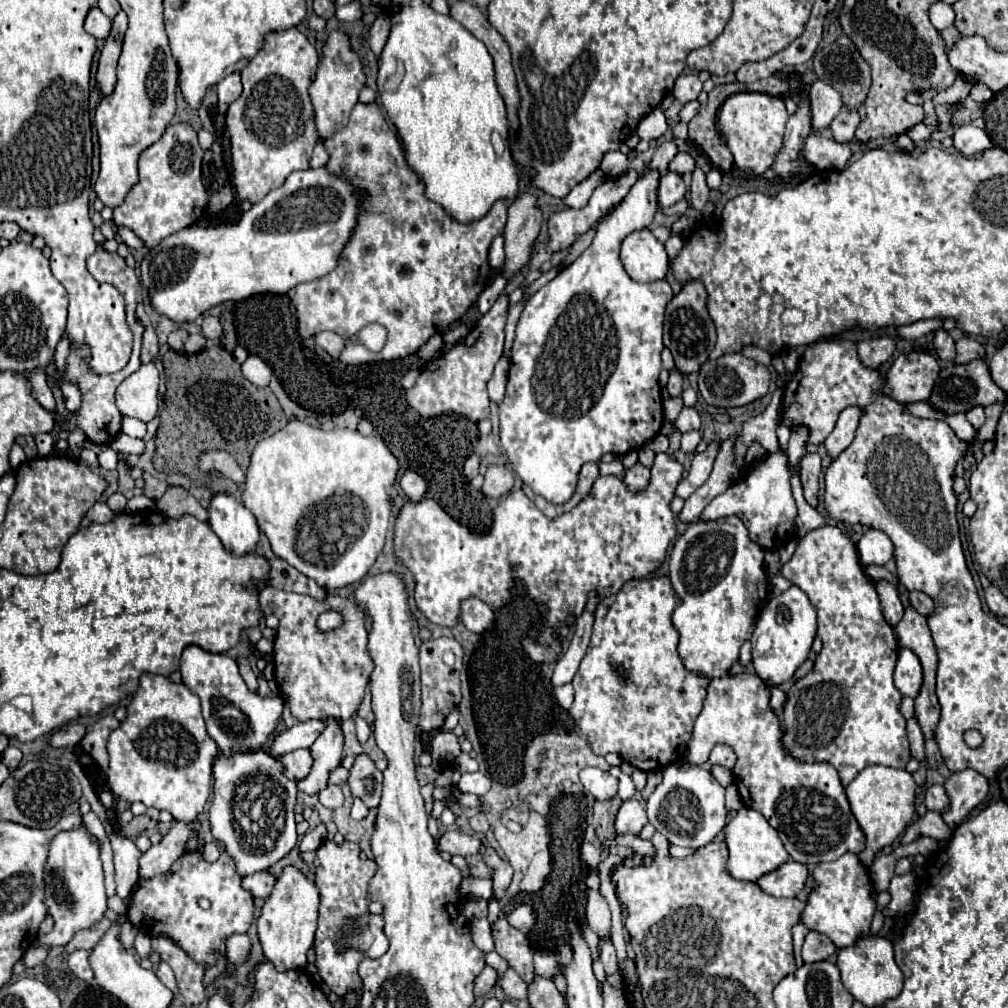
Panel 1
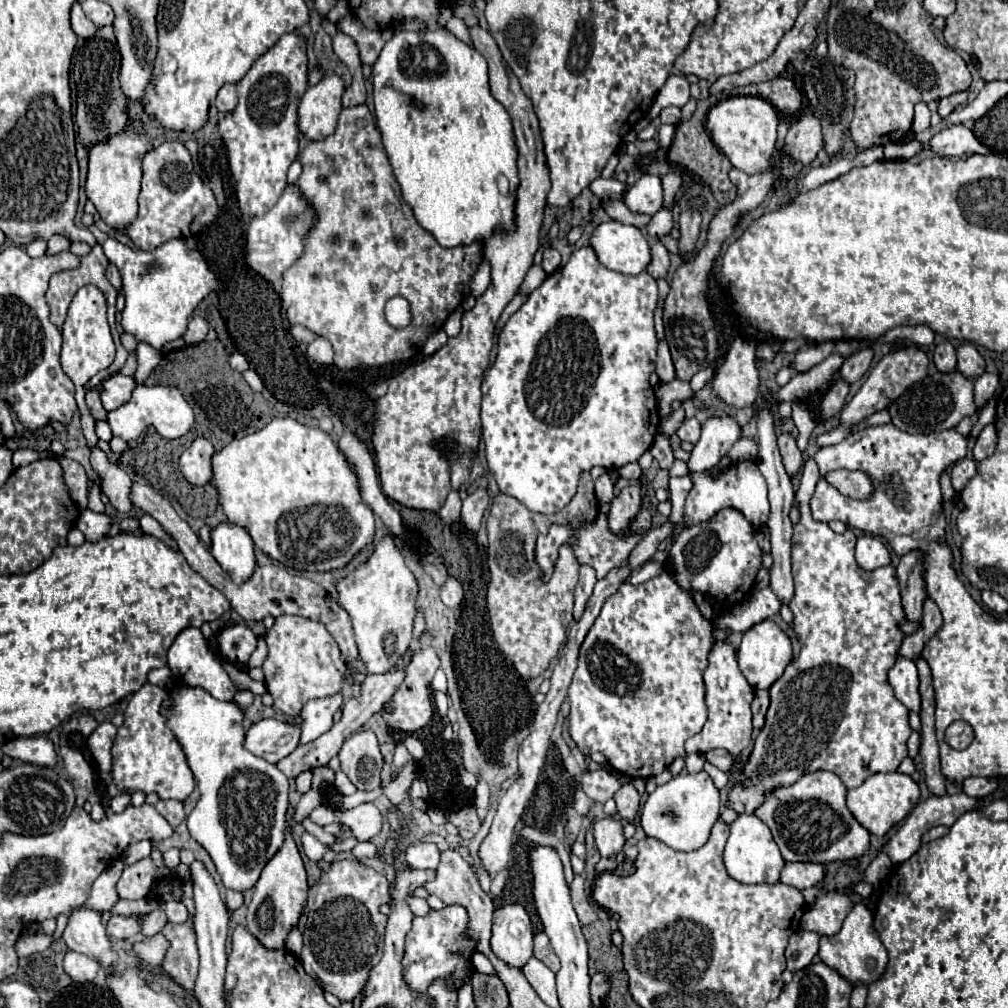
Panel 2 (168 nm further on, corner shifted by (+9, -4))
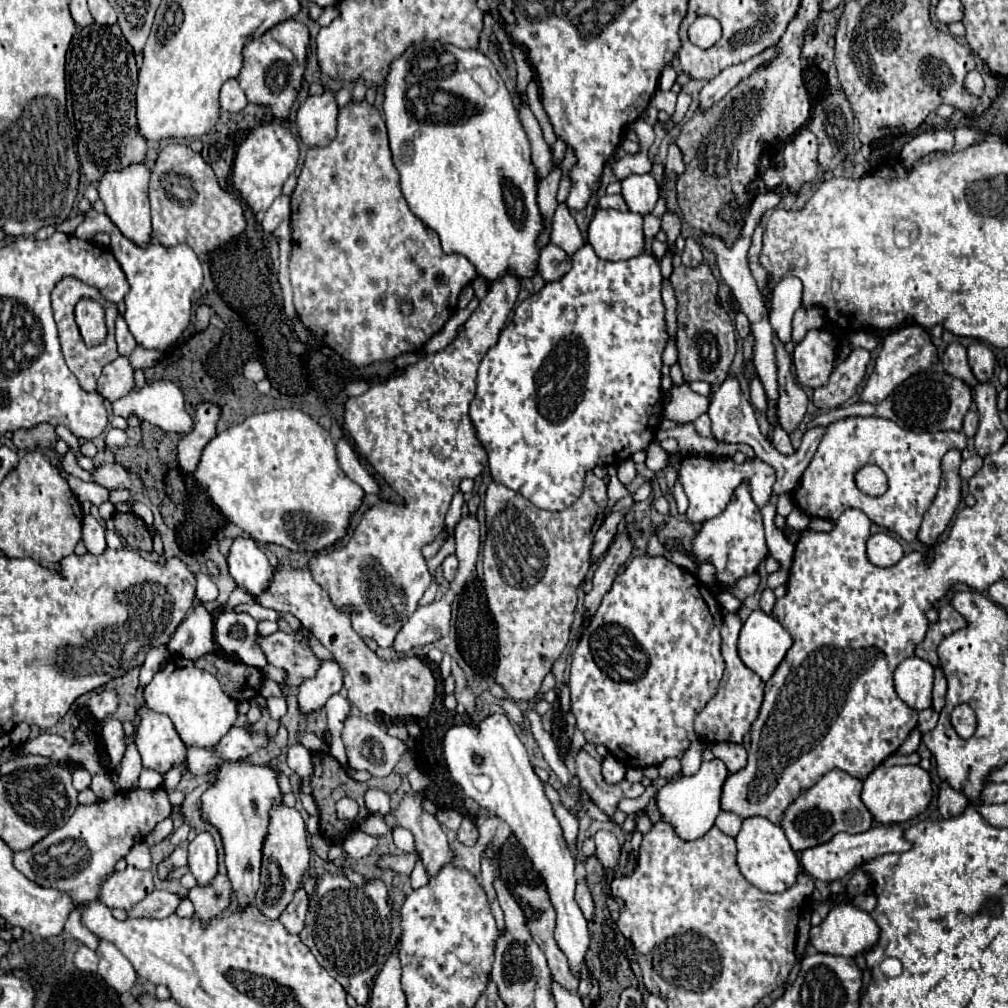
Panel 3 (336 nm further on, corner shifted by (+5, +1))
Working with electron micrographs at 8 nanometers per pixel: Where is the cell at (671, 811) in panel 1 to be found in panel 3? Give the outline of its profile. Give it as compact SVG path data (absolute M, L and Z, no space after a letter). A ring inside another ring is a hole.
M712 759L712 761L704 761L696 775L690 777L678 775L672 781L668 781L656 793L656 803L664 821L668 821L676 829L676 833L686 841L694 841L704 833L708 833L720 813L720 793L726 777L728 777L726 765L720 759Z

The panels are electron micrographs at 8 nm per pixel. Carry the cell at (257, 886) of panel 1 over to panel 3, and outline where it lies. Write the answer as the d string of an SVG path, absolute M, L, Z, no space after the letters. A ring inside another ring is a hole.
M216 873L214 881L210 881L210 885L204 887L194 887L190 889L188 897L196 907L196 919L212 919L216 915L220 915L228 905L230 905L230 881L228 875L224 873Z

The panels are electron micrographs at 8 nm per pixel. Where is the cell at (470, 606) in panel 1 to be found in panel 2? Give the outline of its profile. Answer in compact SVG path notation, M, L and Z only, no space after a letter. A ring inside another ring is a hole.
M448 578L444 582L444 586L440 588L440 598L446 606L454 608L454 606L462 606L462 598L464 598L464 590L462 590L462 584L454 578Z

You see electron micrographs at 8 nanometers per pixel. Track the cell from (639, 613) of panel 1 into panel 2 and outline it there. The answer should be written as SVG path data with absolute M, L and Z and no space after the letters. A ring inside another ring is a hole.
M662 572L660 576L650 578L648 582L642 584L622 584L618 588L616 594L612 594L610 598L606 598L598 618L594 620L582 648L580 648L580 658L578 658L578 668L574 672L572 684L568 688L568 702L570 702L570 714L568 714L568 722L570 722L570 734L572 740L576 742L576 746L584 752L584 754L594 754L594 752L602 752L608 760L608 764L622 772L628 778L648 778L648 776L656 776L660 774L664 768L668 768L672 764L672 760L676 756L684 756L684 742L698 734L698 730L702 730L704 722L706 722L706 704L704 704L704 682L702 682L702 672L708 664L708 652L712 650L712 622L708 622L696 602L690 598L690 594L682 588L678 588L678 584L670 578L668 572Z

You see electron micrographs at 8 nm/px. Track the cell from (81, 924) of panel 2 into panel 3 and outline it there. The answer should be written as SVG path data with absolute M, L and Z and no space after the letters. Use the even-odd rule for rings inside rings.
M100 941L96 953L100 959L98 973L102 975L102 979L118 993L130 991L136 981L136 971L130 965L130 961L118 951L118 947L108 941Z

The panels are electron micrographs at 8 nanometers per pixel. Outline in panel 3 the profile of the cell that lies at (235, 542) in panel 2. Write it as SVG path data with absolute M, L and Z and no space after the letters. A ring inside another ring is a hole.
M250 537L234 539L228 555L230 577L242 587L248 595L258 597L270 585L270 577L274 569L268 563L268 557L258 549L258 545Z

